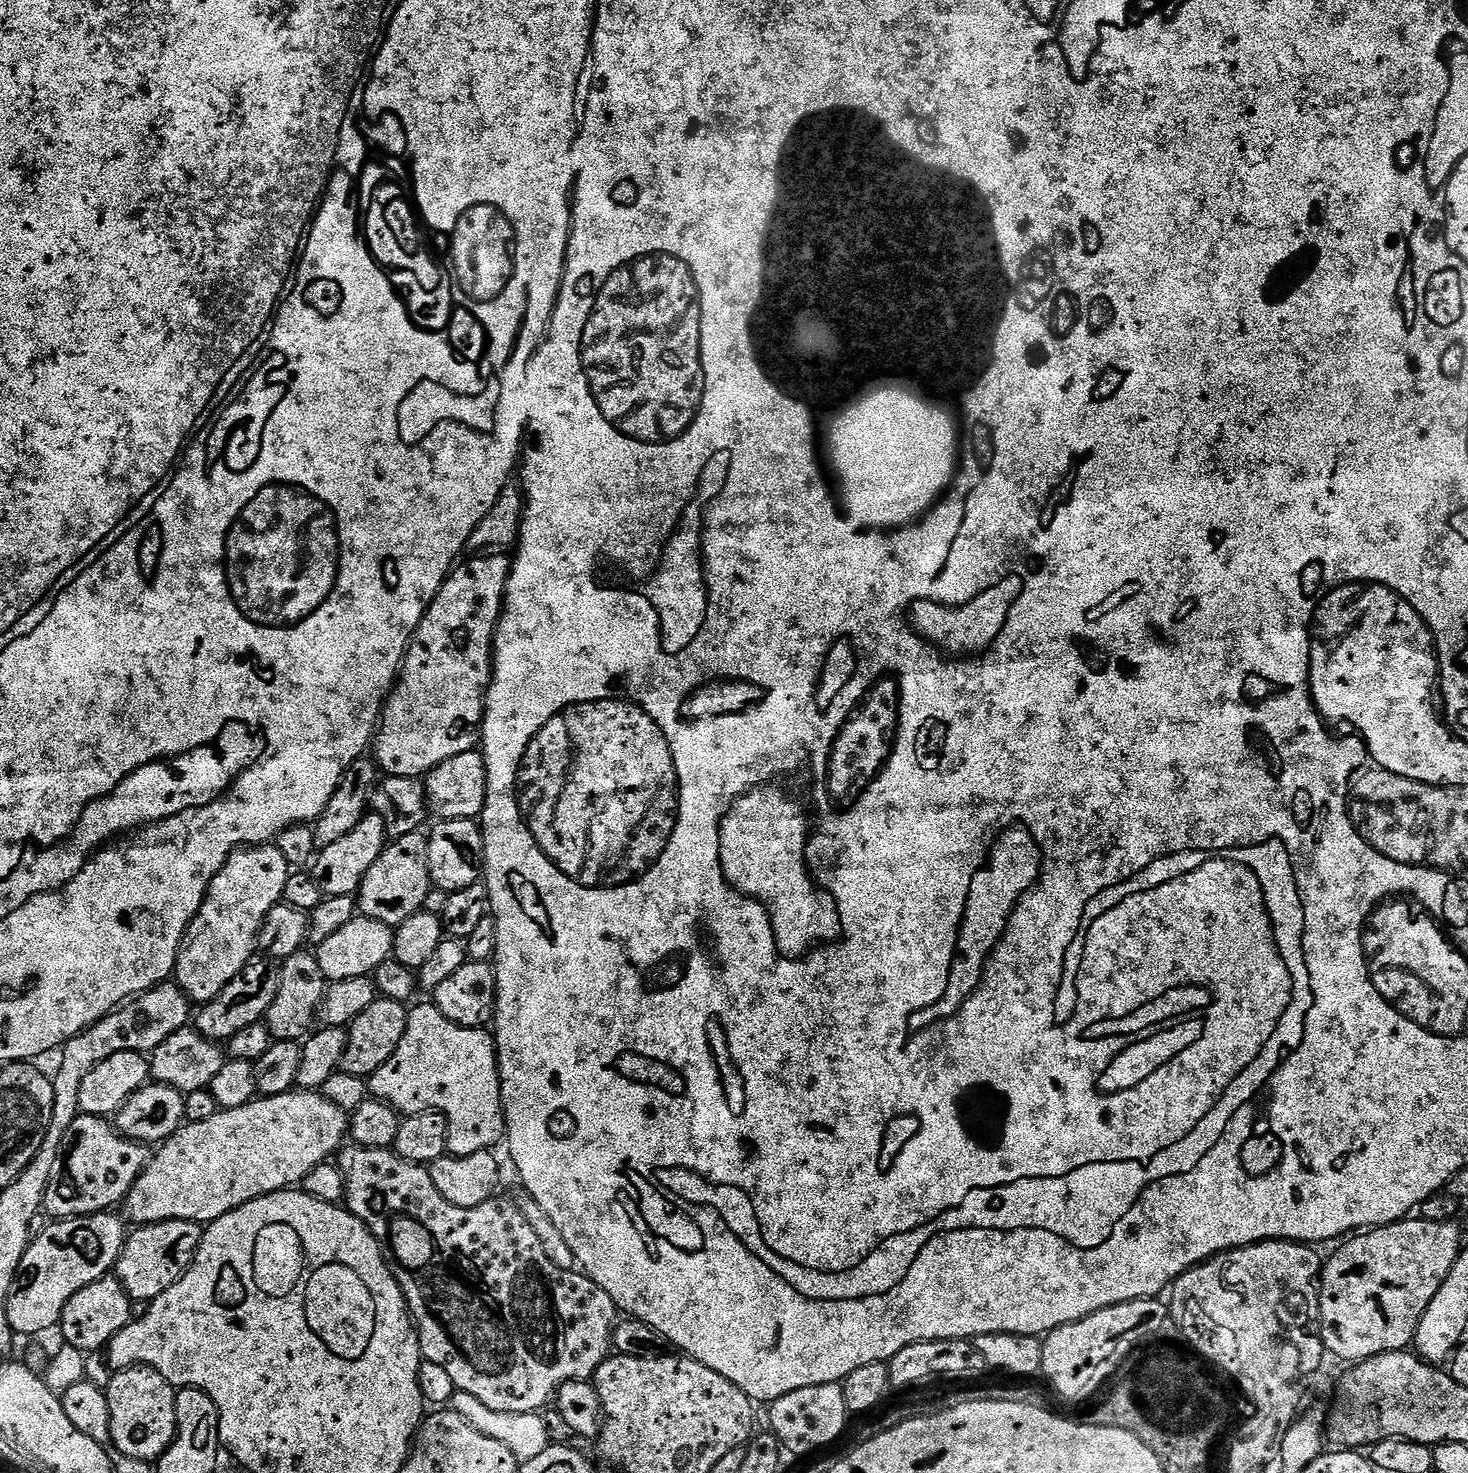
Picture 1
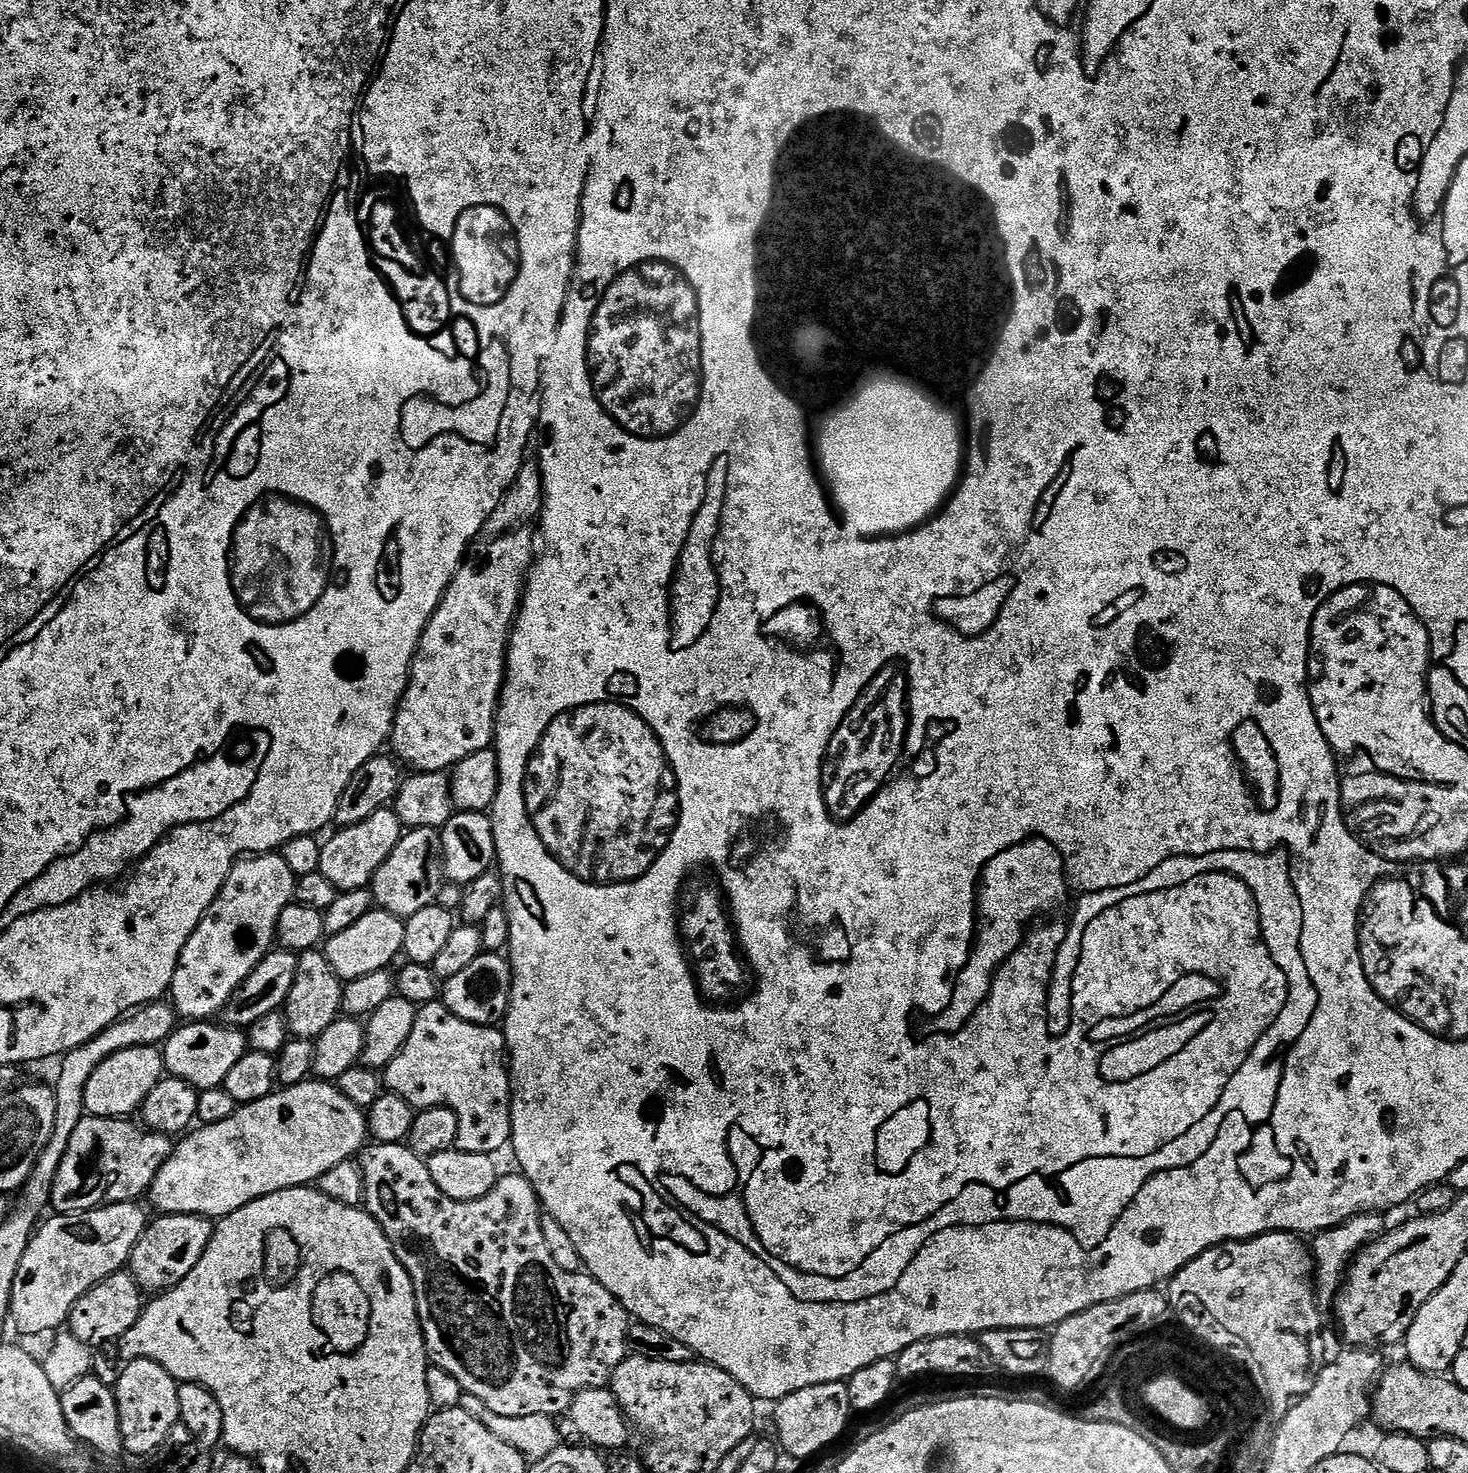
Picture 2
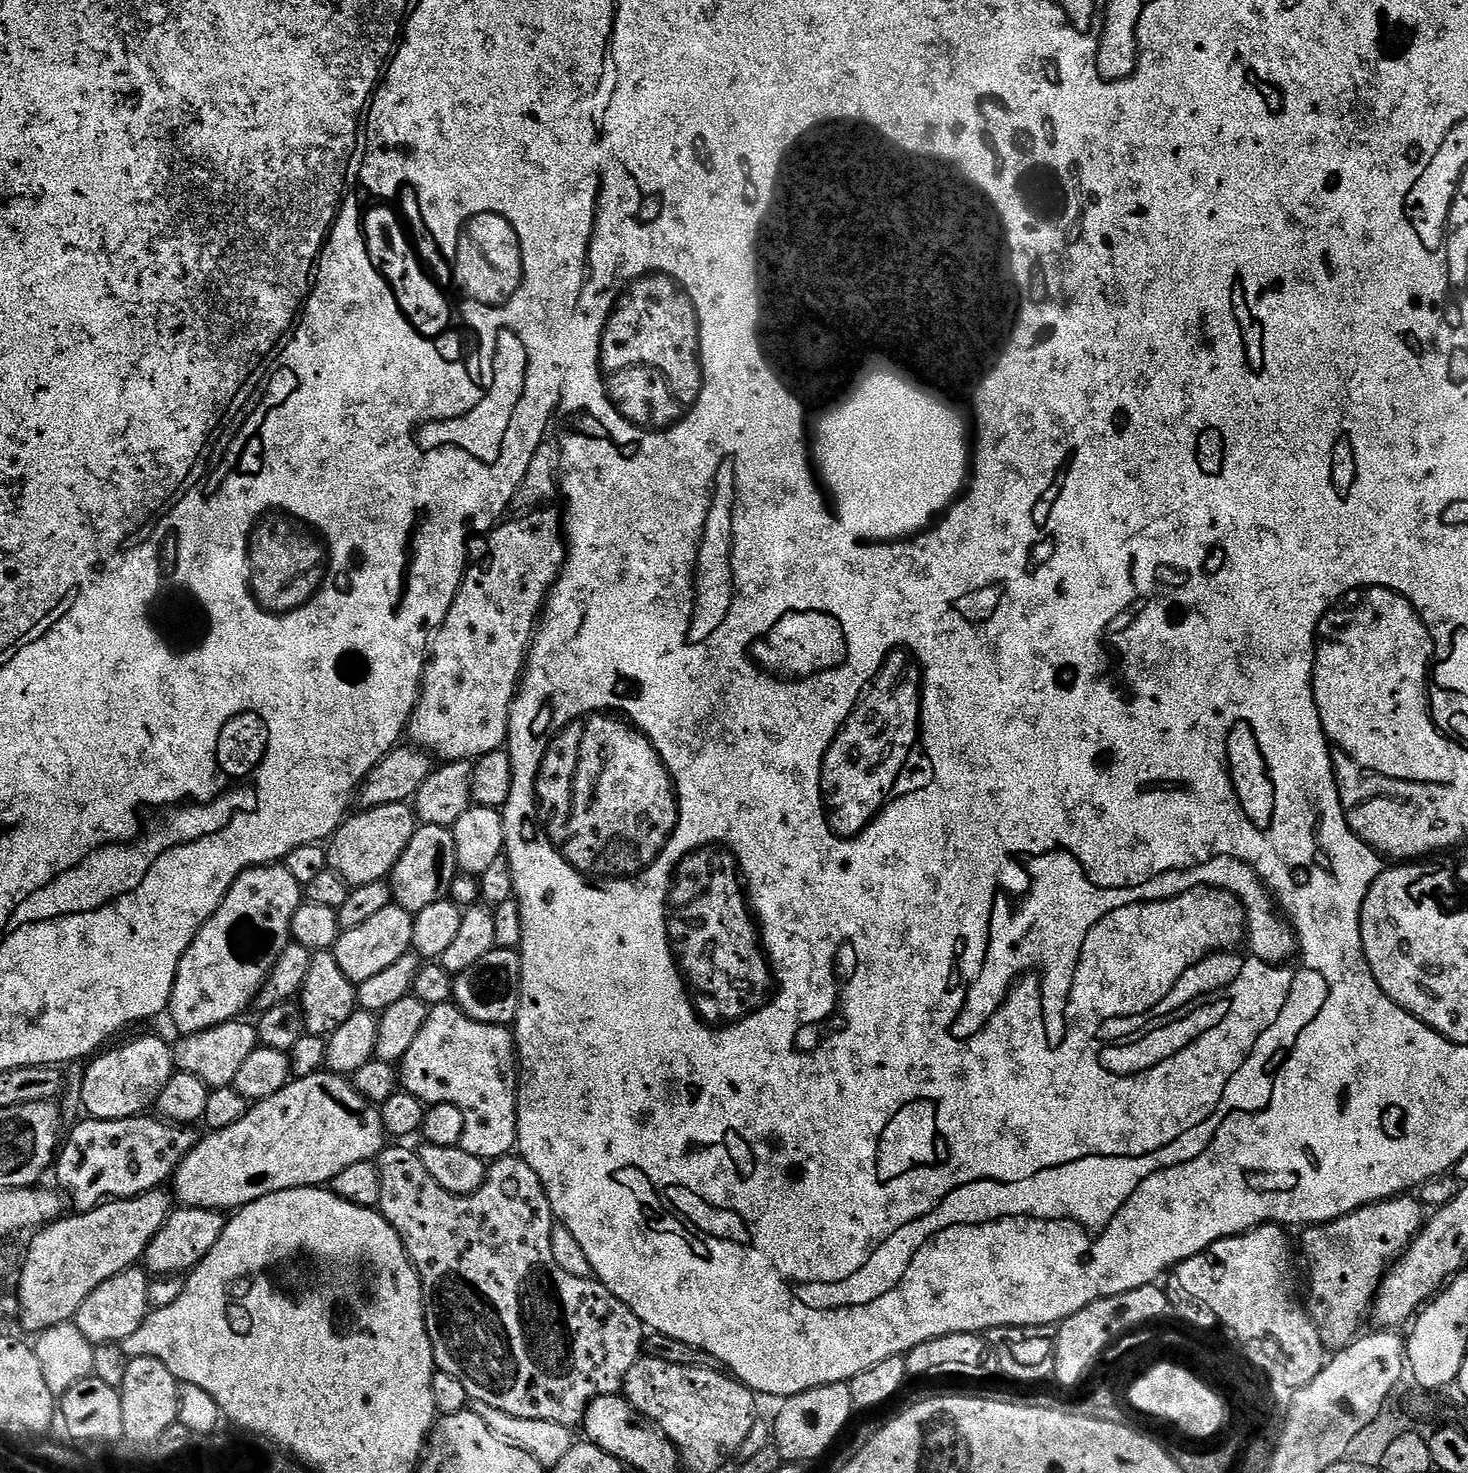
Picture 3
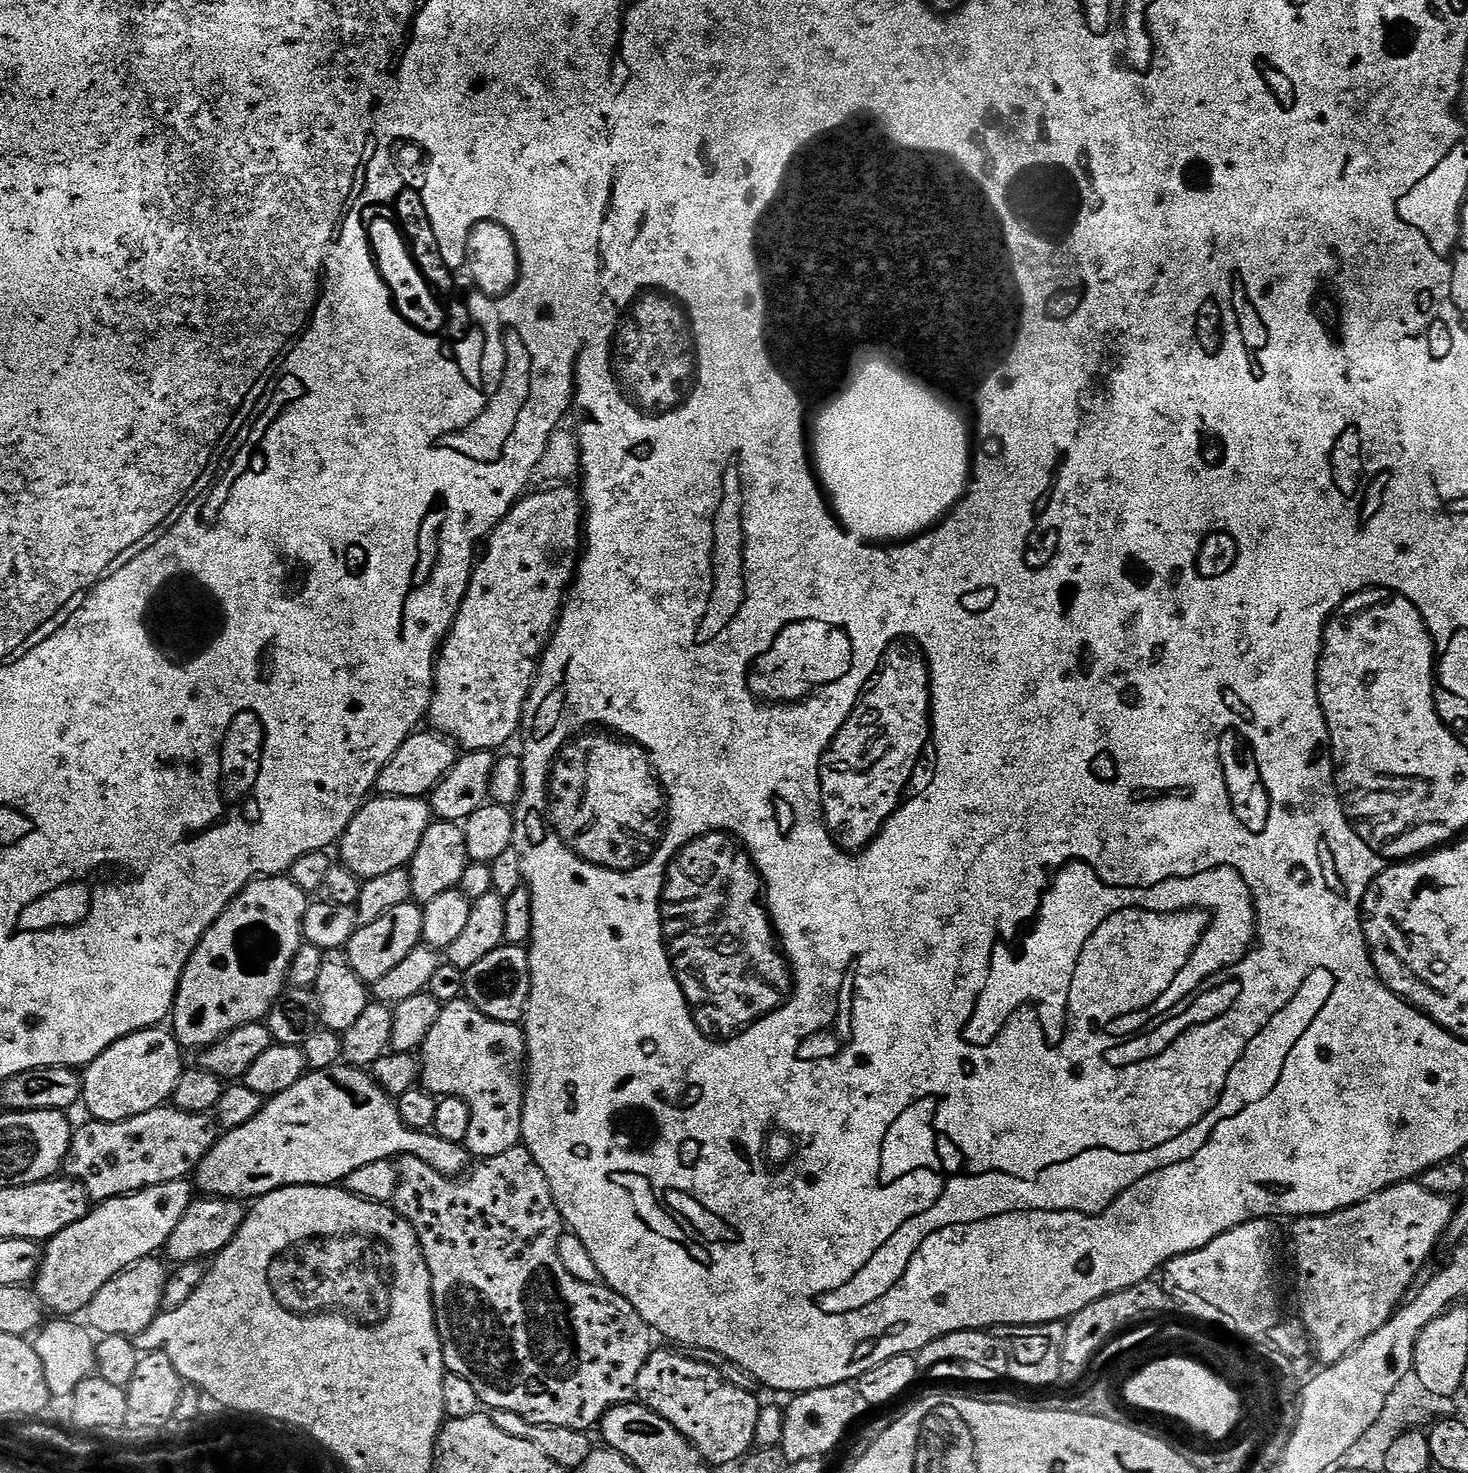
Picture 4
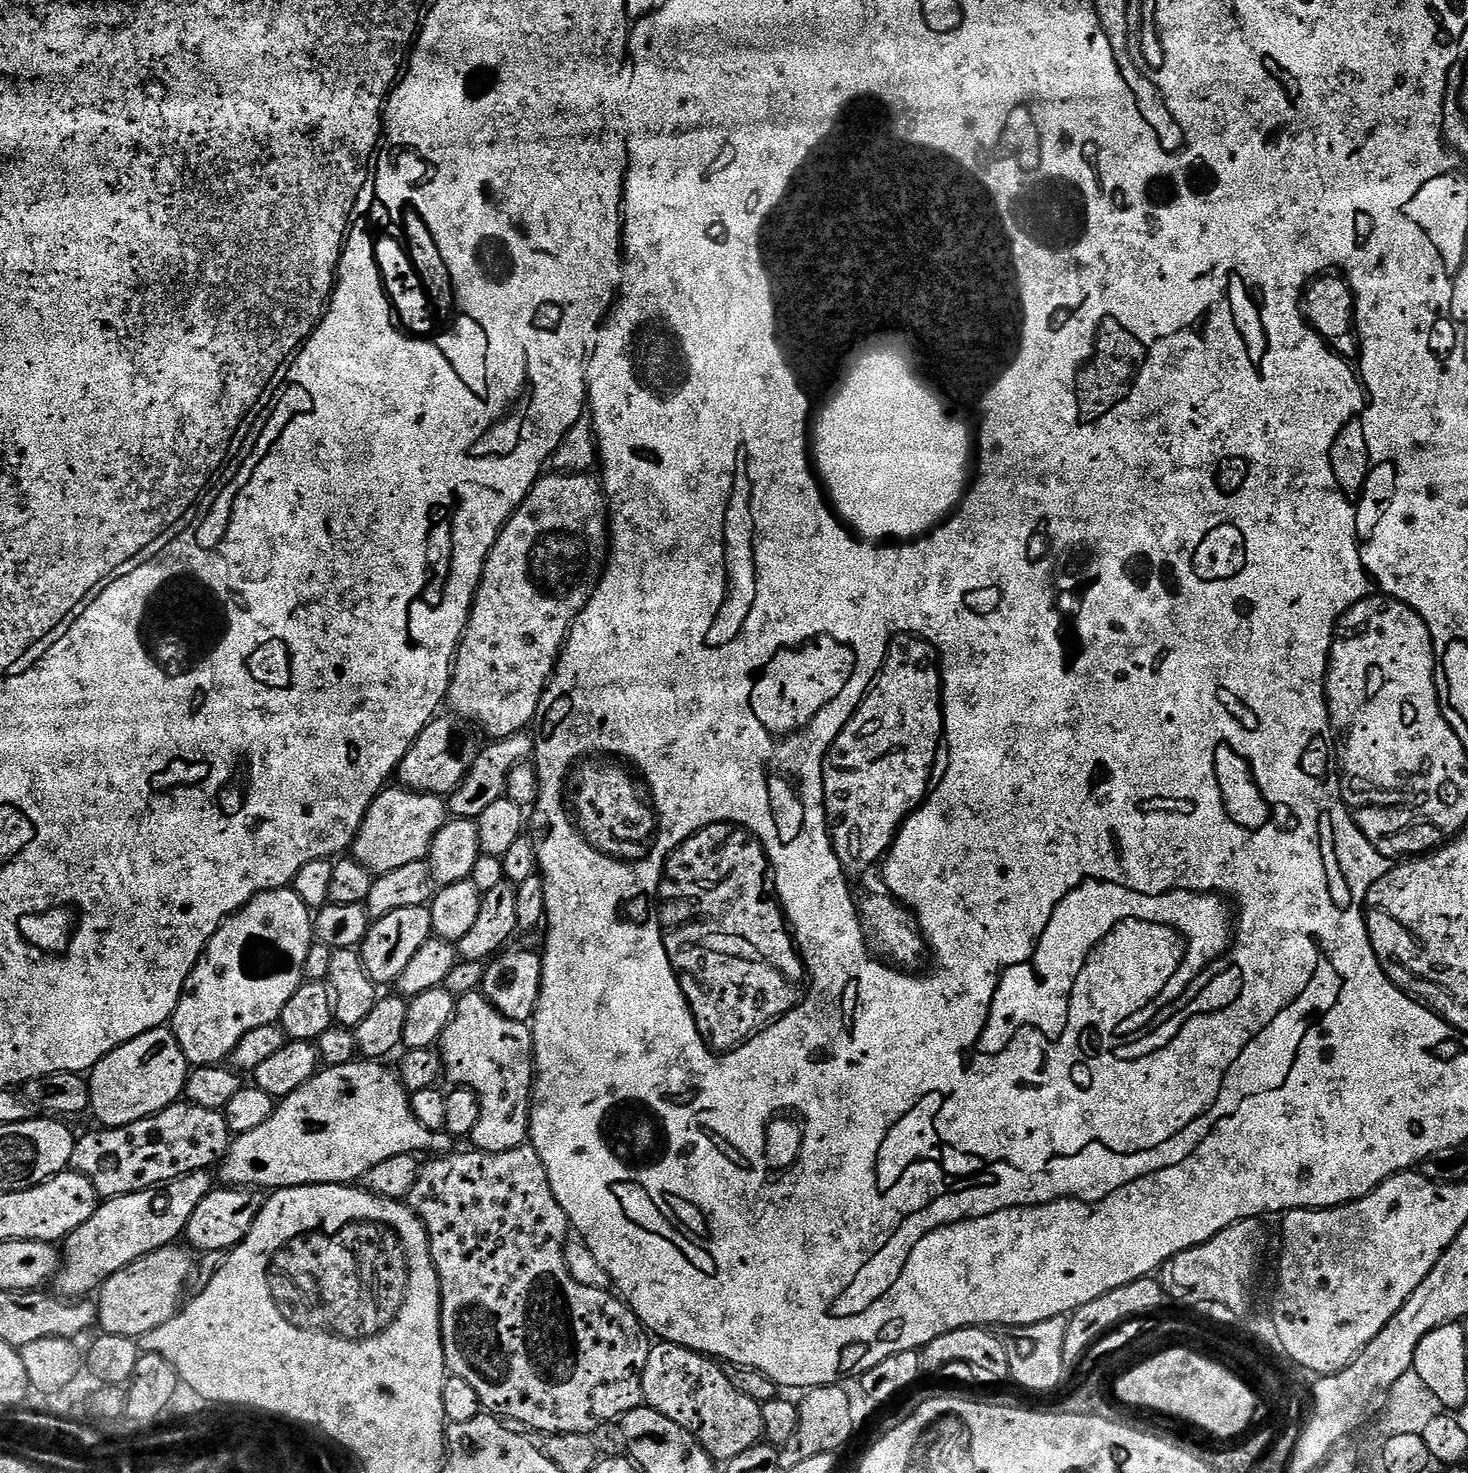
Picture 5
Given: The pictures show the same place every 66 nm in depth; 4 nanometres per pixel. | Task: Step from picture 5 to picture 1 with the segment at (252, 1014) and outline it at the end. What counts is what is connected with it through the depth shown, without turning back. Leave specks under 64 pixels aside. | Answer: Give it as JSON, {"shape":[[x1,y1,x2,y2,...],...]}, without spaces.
{"shape":[[245,846,233,852,226,866,218,870,176,951,174,980,193,1005,210,1003,247,964,253,963,260,927,272,907,283,901,288,875,290,865,275,846]]}

